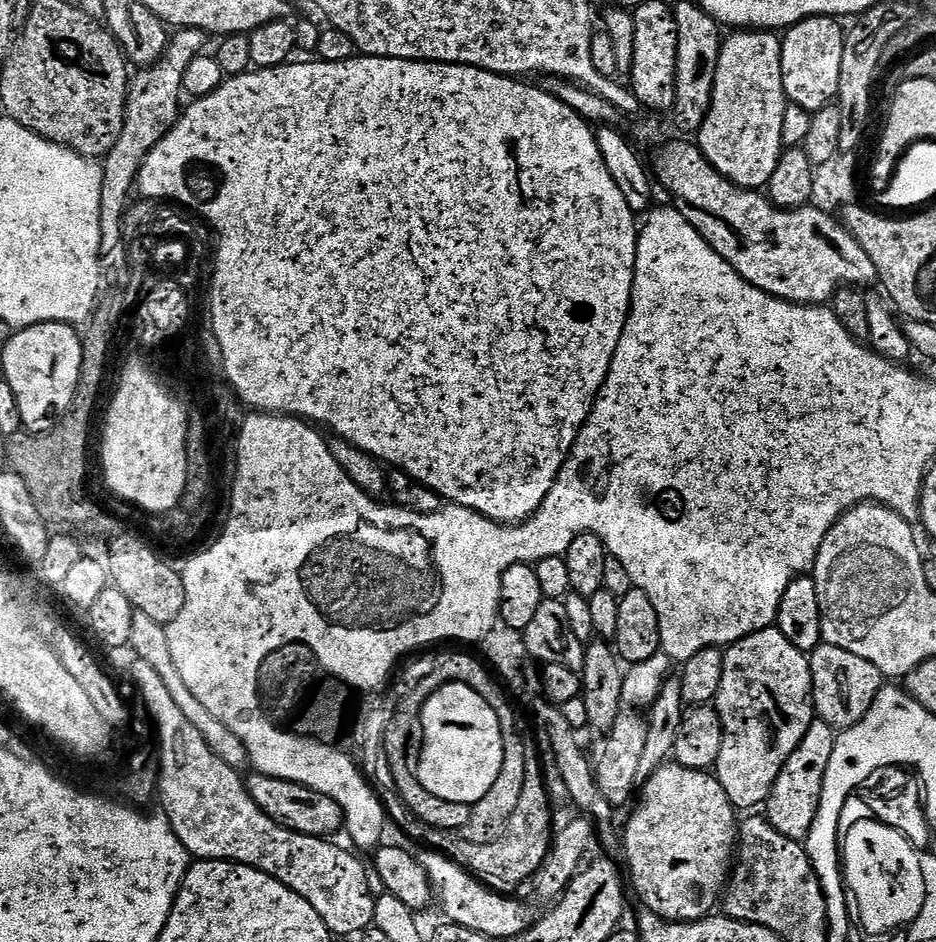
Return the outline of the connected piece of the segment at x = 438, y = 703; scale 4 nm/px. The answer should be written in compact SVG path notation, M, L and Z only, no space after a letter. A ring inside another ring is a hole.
M446 684L429 697L419 709L418 715L420 715L420 728L424 731L424 745L420 748L420 761L415 761L414 771L422 786L430 790L430 794L446 802L473 805L486 798L490 786L498 782L498 774L504 761L502 726L498 726L498 714L486 699L466 684Z

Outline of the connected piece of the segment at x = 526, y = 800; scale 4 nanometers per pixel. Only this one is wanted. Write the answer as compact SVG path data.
M528 780L528 784L522 782L522 798L518 798L518 810L514 810L504 835L499 836L494 842L467 844L451 832L432 828L428 831L428 836L424 838L423 847L433 852L444 853L467 872L480 870L480 872L496 876L495 891L501 894L502 882L498 878L504 878L510 882L516 880L523 885L536 875L544 859L547 858L548 850L553 842L552 804L548 801L548 787L546 780Z

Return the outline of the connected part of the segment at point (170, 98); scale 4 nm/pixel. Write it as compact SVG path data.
M177 29L160 59L155 64L139 69L139 73L135 73L129 81L122 134L102 164L104 178L100 203L100 242L105 253L115 250L116 243L120 240L120 231L123 228L125 231L126 224L122 218L127 217L130 211L128 195L137 187L144 159L179 120L185 72L189 64L205 51L206 41L208 35L200 29Z

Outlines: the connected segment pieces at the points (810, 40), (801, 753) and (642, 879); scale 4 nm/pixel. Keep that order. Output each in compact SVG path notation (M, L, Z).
M811 16L783 33L782 86L789 101L802 110L815 113L839 97L838 82L842 78L842 50L846 28L835 16Z
M813 719L798 750L794 750L786 766L782 766L766 801L766 819L774 826L774 830L778 830L778 834L786 834L786 838L791 840L807 841L808 831L818 814L826 766L830 766L830 754L834 754L837 735L837 729L832 728L825 720Z
M665 762L646 781L639 789L638 798L640 801L636 804L636 809L632 812L632 817L628 820L628 825L622 828L622 848L624 844L624 856L628 859L628 868L632 871L632 884L636 887L638 895L644 899L643 907L649 912L656 912L663 920L678 920L687 922L690 920L702 920L705 916L713 911L712 908L717 907L718 901L721 899L722 893L727 885L730 875L730 865L734 860L734 853L738 847L738 812L732 807L730 798L726 798L726 790L722 790L722 786L718 783L715 775L709 774L707 771L698 769L684 768L677 762Z

